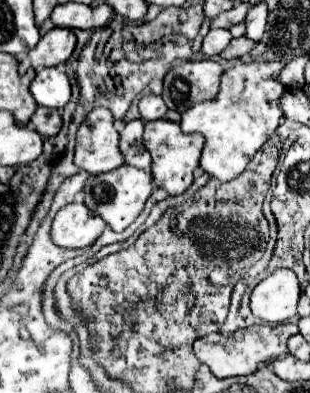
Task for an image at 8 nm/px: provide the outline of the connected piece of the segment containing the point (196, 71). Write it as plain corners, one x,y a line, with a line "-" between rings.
210,58
178,62
164,76
162,98
170,110
186,112
194,104
216,98
222,74
224,68

